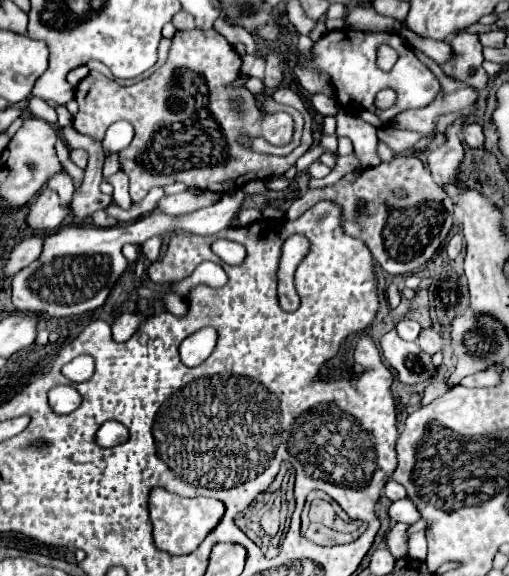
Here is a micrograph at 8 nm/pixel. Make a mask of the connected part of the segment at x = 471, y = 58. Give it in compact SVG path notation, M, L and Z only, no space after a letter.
M462 33L456 35L450 41L452 49L454 49L454 57L442 65L444 71L448 71L448 75L452 75L454 79L464 79L464 83L472 83L472 87L486 87L488 83L488 73L482 67L482 45L478 35L474 33Z

